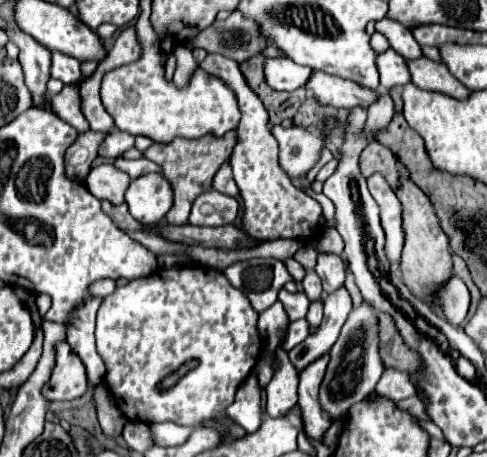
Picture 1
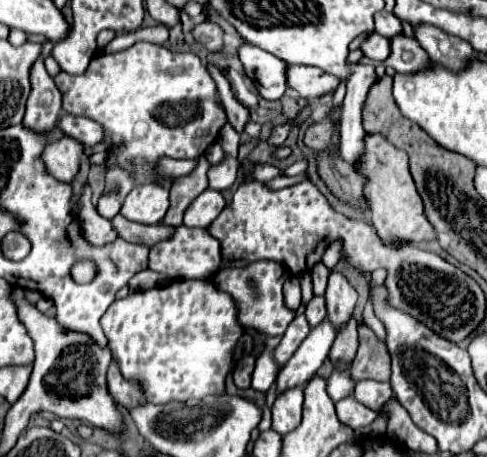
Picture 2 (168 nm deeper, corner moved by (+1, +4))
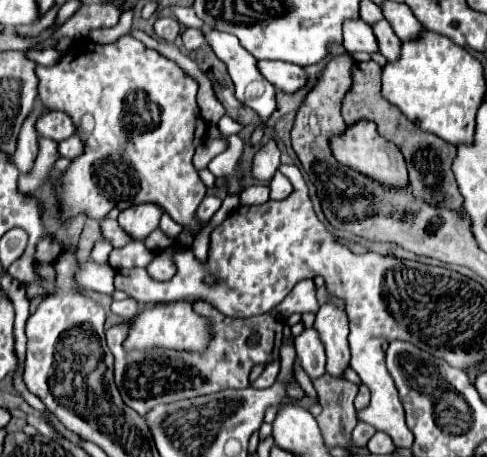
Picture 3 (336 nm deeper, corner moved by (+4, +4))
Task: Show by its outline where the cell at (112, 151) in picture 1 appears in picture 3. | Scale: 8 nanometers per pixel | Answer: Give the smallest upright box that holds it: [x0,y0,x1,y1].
[36,112,76,142]

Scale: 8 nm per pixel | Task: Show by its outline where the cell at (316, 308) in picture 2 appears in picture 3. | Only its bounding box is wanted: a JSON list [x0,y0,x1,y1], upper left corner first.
[294,326,326,380]

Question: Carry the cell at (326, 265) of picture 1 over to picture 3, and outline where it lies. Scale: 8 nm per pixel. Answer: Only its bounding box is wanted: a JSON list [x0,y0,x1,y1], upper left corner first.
[314,302,350,376]

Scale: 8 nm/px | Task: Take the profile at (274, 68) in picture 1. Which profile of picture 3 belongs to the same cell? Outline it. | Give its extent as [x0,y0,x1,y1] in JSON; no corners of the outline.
[206,30,276,128]

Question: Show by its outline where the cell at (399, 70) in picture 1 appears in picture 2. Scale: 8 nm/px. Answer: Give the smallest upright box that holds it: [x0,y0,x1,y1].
[359,32,389,62]

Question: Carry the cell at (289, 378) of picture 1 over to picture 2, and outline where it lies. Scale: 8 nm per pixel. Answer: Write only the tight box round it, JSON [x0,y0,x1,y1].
[273,388,303,436]

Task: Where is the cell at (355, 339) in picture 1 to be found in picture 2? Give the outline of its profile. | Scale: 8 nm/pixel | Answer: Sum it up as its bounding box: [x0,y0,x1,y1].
[327,368,355,402]

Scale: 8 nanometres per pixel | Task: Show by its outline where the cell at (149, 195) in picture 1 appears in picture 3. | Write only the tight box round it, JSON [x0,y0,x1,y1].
[118,204,162,240]

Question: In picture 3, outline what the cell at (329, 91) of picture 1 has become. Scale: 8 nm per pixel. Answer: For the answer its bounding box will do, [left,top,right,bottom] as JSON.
[258,60,308,94]

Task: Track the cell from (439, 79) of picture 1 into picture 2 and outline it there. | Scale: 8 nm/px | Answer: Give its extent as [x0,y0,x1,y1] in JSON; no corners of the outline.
[383,32,431,74]

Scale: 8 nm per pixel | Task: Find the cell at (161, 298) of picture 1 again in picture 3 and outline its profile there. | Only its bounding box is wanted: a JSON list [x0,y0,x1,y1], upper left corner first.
[124,302,212,352]

